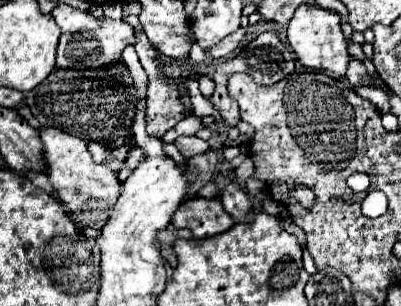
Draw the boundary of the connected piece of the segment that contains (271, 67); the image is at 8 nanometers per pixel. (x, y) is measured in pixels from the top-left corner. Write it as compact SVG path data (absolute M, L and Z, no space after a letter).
M270 31L260 33L254 41L250 41L246 47L242 47L232 59L226 59L226 61L222 61L222 63L216 67L214 77L212 77L216 89L214 89L214 93L212 93L212 97L210 97L210 101L212 101L212 105L220 111L220 115L224 117L224 121L226 121L230 127L234 127L234 125L238 125L238 121L240 121L238 109L230 109L230 103L222 103L222 91L226 91L226 81L228 81L228 77L230 77L234 71L244 71L244 73L252 75L252 79L254 79L258 85L274 85L274 83L282 81L288 73L292 73L294 67L296 67L296 59L294 59L294 53L290 51L290 47L288 47L284 41L280 41L280 37L278 37L276 33L270 33Z

